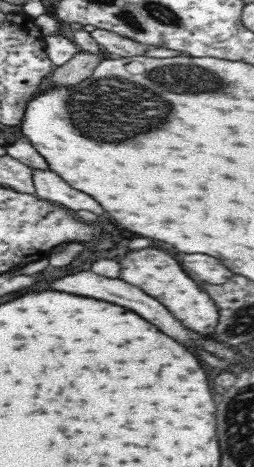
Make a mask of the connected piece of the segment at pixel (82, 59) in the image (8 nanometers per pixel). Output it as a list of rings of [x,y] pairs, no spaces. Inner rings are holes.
[[[79,50],[69,62],[53,69],[51,75],[46,78],[45,86],[76,85],[80,79],[90,77],[102,59],[102,52],[94,54]]]

